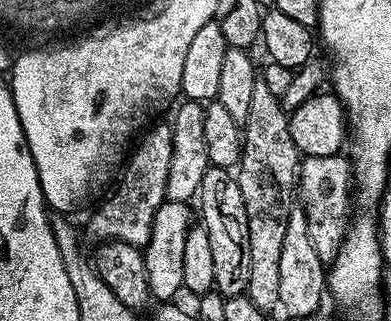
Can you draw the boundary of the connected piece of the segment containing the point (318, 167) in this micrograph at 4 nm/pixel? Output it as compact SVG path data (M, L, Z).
M345 155L308 156L299 163L296 192L308 222L308 238L312 238L312 246L316 246L316 254L327 266L334 263L352 223L350 200L352 204L353 188L354 170L350 167L350 161Z

